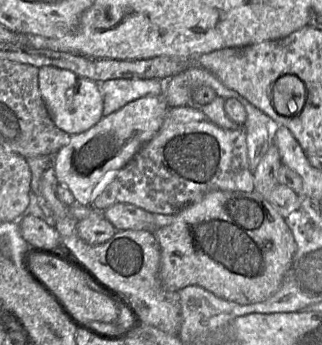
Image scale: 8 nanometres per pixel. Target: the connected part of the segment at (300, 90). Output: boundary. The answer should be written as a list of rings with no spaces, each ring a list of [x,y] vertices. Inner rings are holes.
[[[296,75],[280,77],[272,90],[272,104],[283,116],[298,115],[306,101],[306,87]]]

